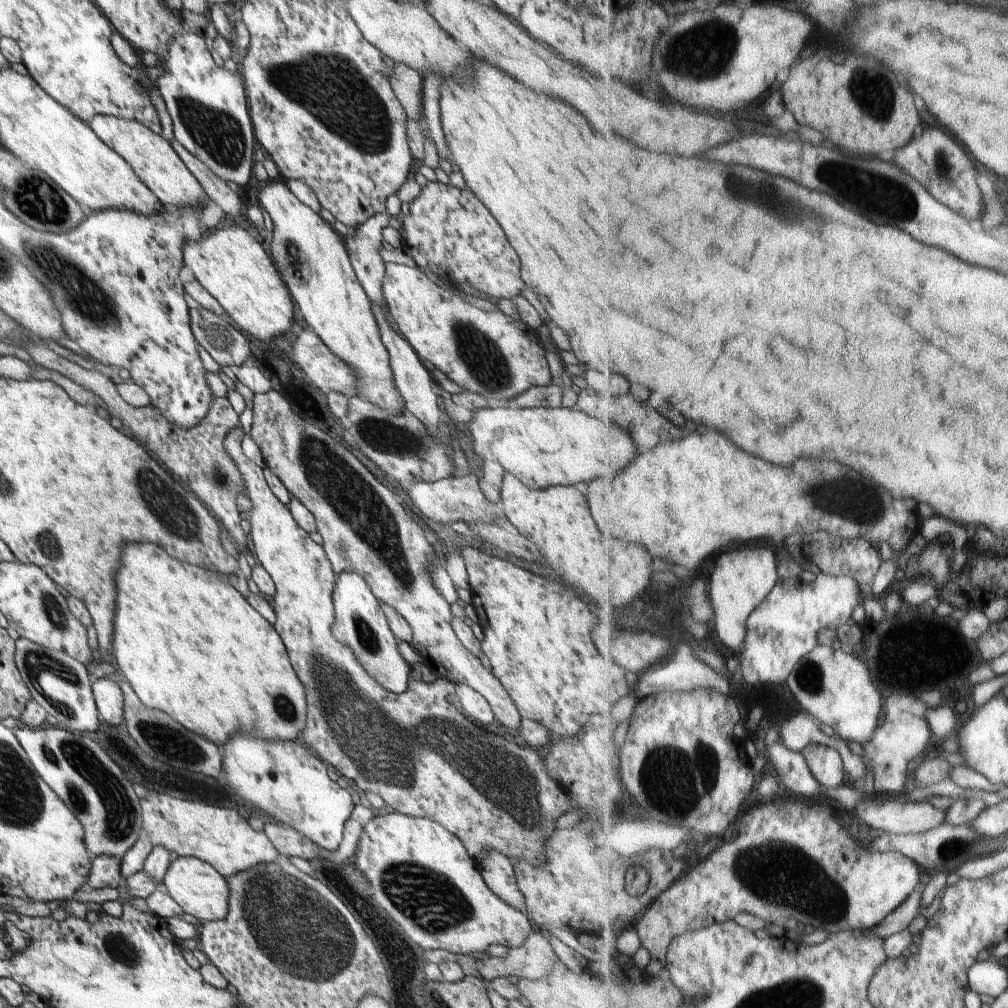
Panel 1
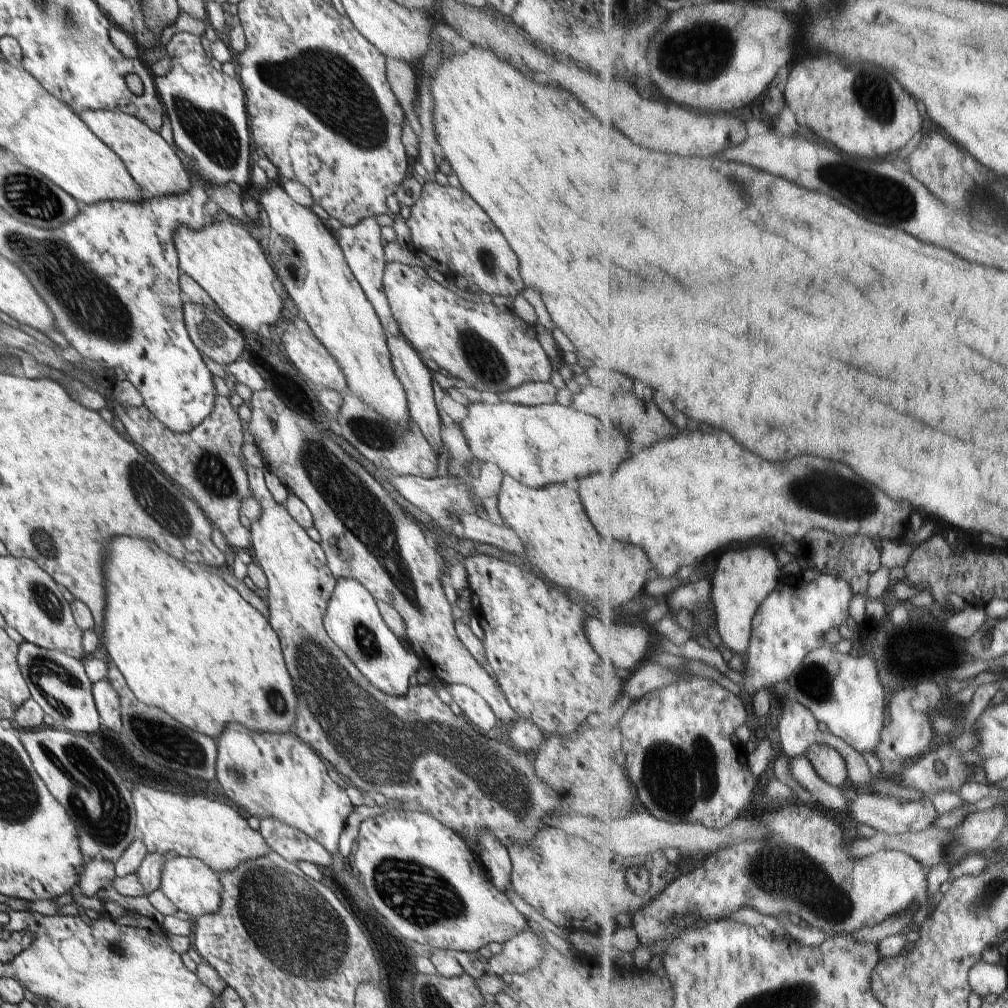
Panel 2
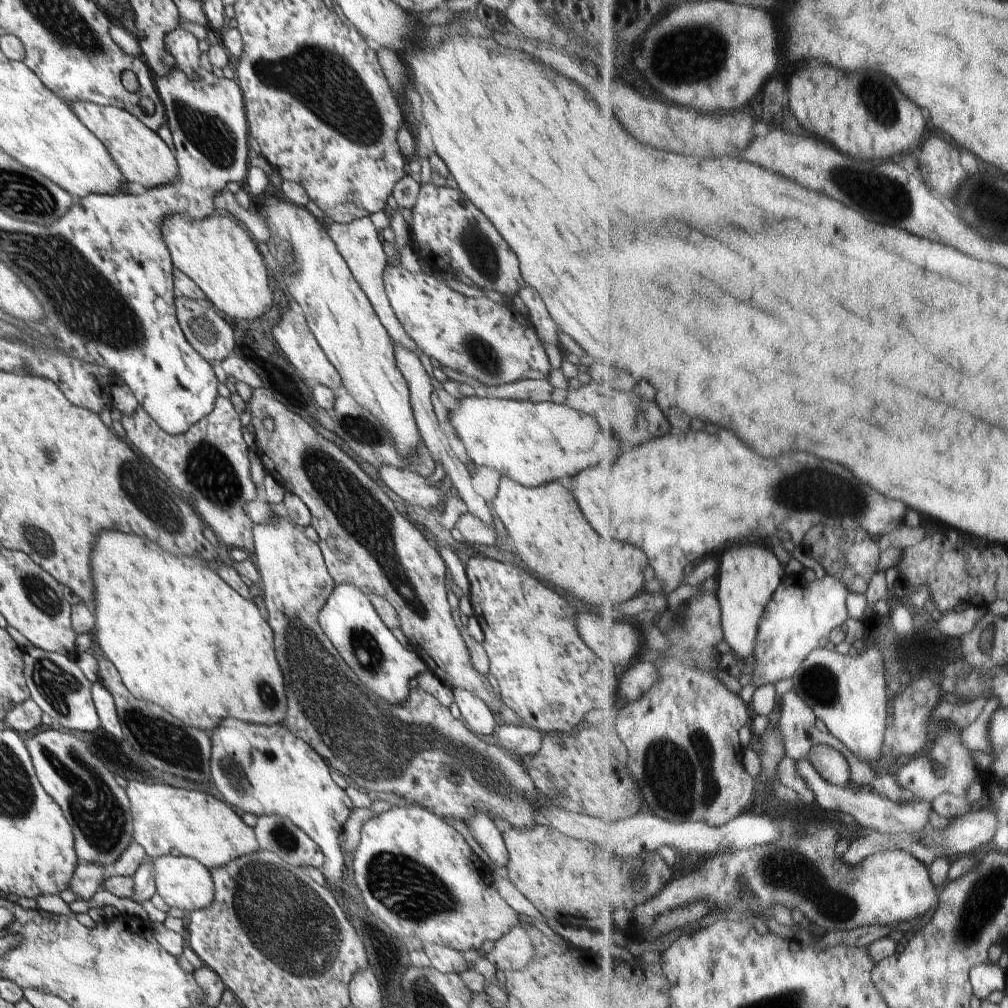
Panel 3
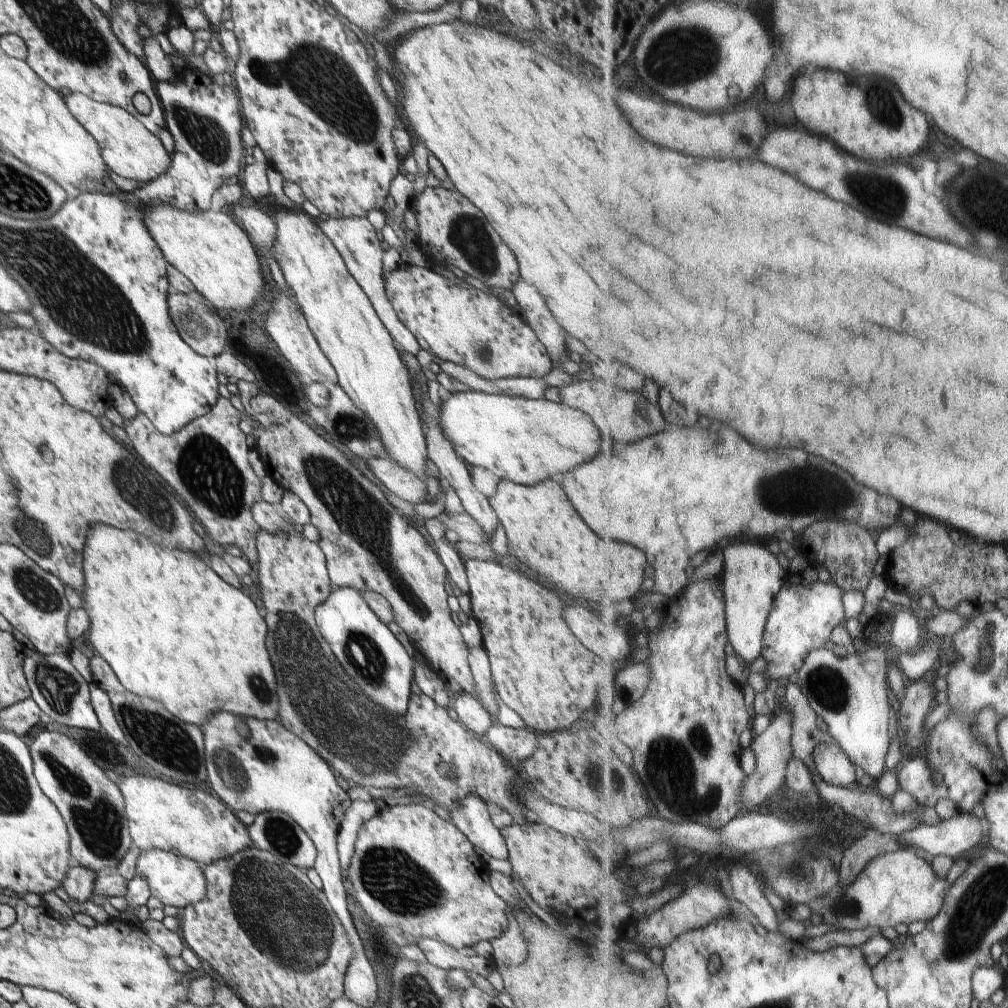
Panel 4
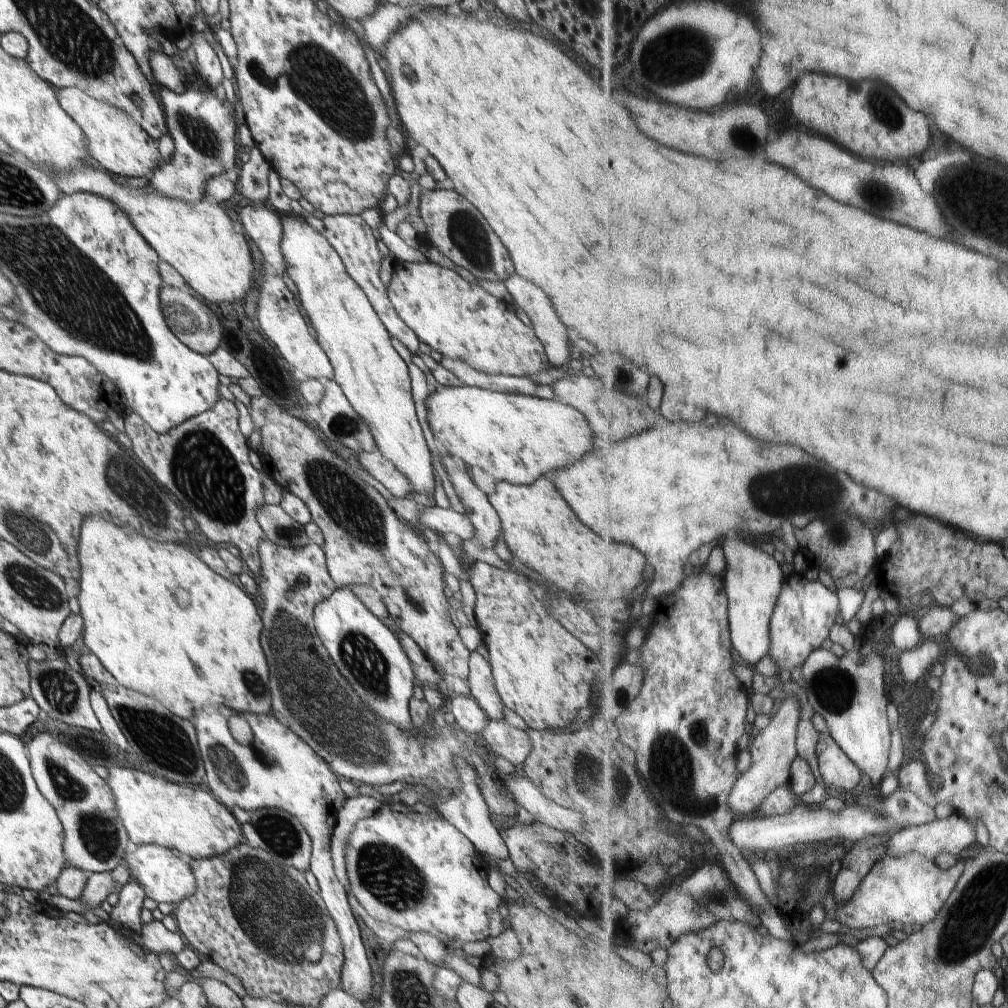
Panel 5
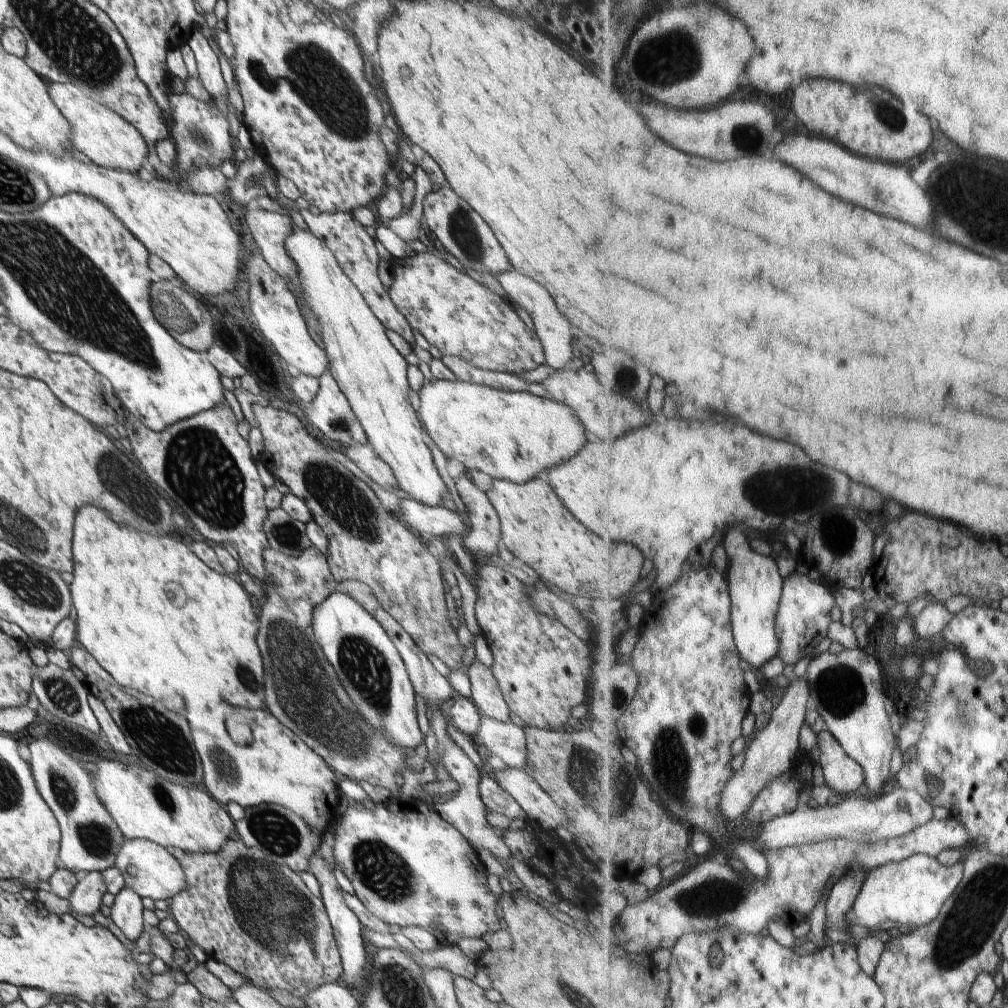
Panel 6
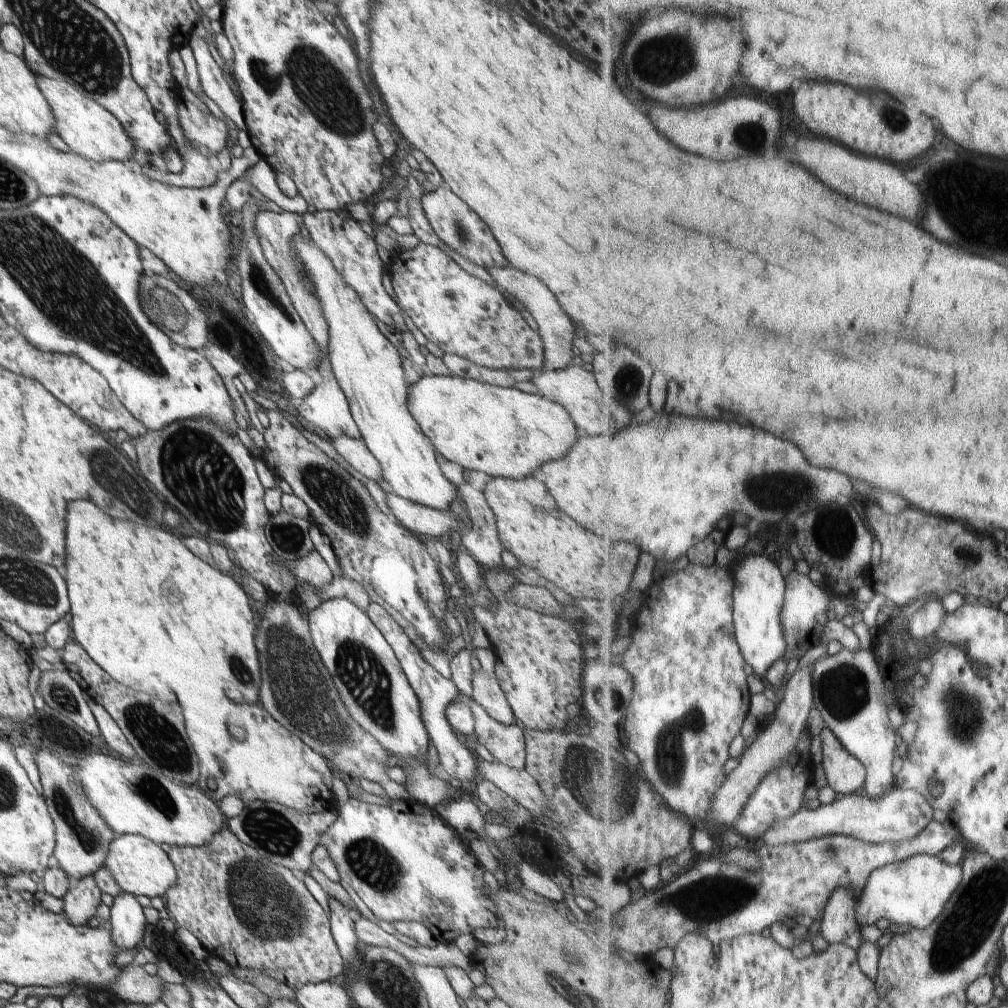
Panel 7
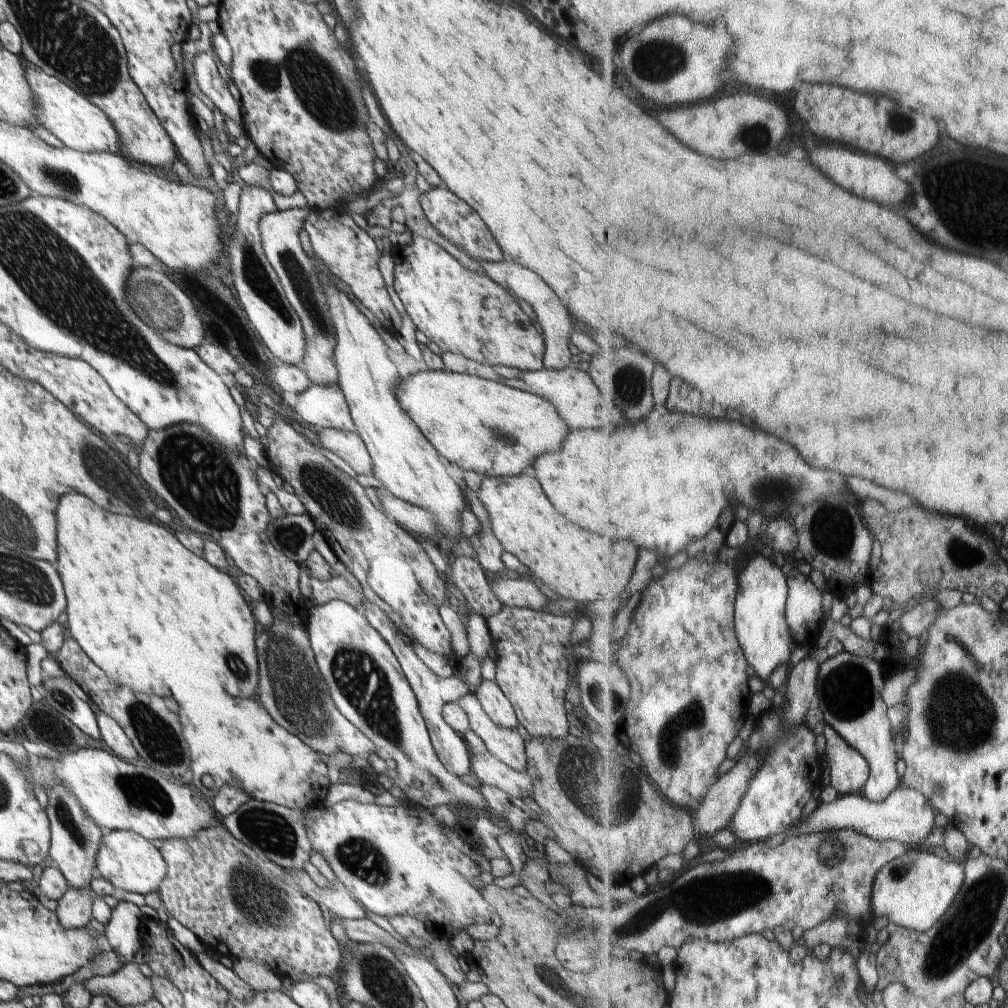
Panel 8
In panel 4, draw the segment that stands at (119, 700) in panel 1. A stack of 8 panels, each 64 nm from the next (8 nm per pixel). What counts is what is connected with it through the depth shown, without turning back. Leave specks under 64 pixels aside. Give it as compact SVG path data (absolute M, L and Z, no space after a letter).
M94 682L89 684L89 694L94 712L100 721L102 730L108 732L108 736L118 742L118 744L127 744L124 733L114 716L114 710L108 698L108 694L96 685Z

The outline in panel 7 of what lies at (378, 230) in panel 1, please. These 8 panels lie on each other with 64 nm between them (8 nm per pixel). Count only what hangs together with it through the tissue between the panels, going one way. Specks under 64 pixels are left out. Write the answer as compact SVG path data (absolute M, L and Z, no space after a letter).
M346 209L338 211L305 212L303 223L314 240L314 244L332 260L334 268L342 274L342 278L356 290L364 306L384 324L392 326L394 330L406 332L406 324L396 301L386 292L382 285L384 265L378 252L376 243L362 228L360 223L351 216Z

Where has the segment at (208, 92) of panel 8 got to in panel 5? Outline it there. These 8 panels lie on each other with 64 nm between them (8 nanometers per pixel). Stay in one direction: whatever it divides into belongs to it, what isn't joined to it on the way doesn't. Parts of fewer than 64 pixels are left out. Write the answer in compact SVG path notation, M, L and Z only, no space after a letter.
M195 32L192 35L192 48L194 48L196 60L200 64L198 72L202 80L208 84L208 88L215 90L216 86L224 80L222 65L216 52L199 32Z

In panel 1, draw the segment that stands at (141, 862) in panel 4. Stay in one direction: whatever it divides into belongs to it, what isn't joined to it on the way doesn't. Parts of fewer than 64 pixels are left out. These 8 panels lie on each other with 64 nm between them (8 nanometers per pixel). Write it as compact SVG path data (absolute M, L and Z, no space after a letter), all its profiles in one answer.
M179 857L172 861L163 878L163 889L182 910L196 916L200 923L224 920L228 914L230 888L227 880L208 862L196 857Z

